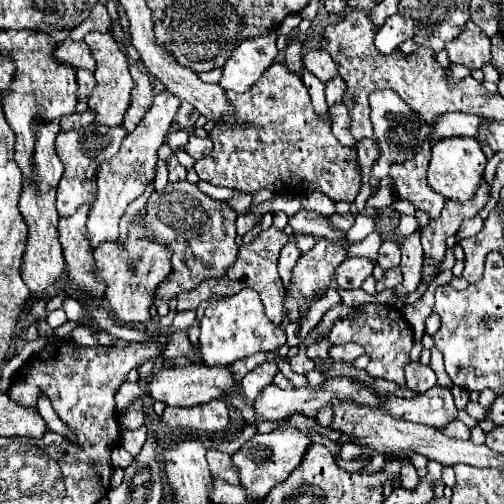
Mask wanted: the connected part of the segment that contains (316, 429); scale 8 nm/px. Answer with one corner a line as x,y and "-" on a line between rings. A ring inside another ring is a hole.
292,414
284,426
268,432
268,434
256,434
252,436
232,458
234,466
240,472
240,484
248,488
248,492
256,492
256,498
262,500
274,484
284,482
302,462
306,450
312,446
310,436
322,436
328,440
338,440
340,432
332,430
330,426
322,426
316,418
308,418
304,414

